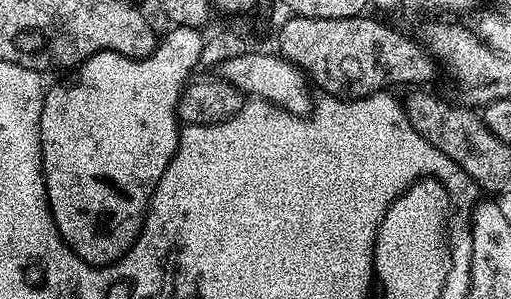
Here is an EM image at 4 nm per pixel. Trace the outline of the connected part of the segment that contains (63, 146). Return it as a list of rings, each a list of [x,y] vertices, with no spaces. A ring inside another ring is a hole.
[[[173,25],[171,29],[169,29],[168,33],[163,35],[157,41],[156,50],[150,56],[146,56],[145,58],[131,58],[130,56],[122,56],[118,52],[110,52],[109,50],[103,50],[102,52],[98,52],[94,56],[90,56],[86,61],[81,62],[79,66],[75,67],[67,75],[68,78],[65,82],[60,82],[56,87],[49,89],[44,96],[44,107],[42,108],[42,116],[40,117],[40,155],[42,156],[42,160],[44,161],[44,183],[46,184],[46,192],[48,193],[48,207],[50,208],[50,212],[52,213],[52,221],[56,223],[56,227],[58,228],[58,232],[61,236],[64,237],[64,243],[68,245],[74,251],[77,256],[84,262],[88,262],[91,266],[111,266],[114,262],[119,262],[121,258],[124,257],[125,254],[128,253],[128,250],[131,248],[134,243],[136,243],[136,238],[140,234],[140,231],[143,228],[144,218],[148,214],[148,206],[149,202],[152,198],[153,192],[155,192],[155,186],[162,178],[162,174],[166,172],[167,165],[170,164],[171,158],[175,154],[175,150],[182,146],[182,141],[180,141],[180,130],[182,134],[182,123],[180,121],[179,116],[179,108],[180,108],[180,94],[184,91],[184,87],[186,83],[197,73],[198,67],[200,66],[200,57],[202,56],[202,44],[204,43],[205,35],[201,33],[199,29],[194,27],[186,27],[186,26],[178,26]]]

